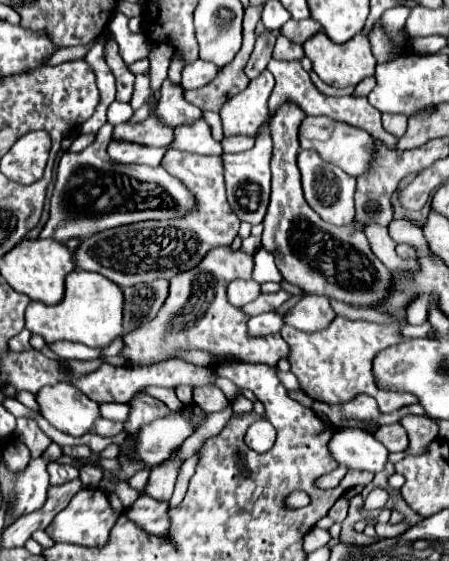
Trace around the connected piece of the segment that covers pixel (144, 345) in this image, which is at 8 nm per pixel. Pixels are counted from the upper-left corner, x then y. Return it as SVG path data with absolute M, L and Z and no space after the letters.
M210 249L204 261L196 265L196 269L184 271L170 279L170 291L164 307L152 321L124 335L124 349L120 355L128 361L128 365L152 365L156 361L174 359L178 349L200 349L214 357L234 357L240 363L264 363L276 367L280 359L288 357L288 343L280 333L252 337L248 333L250 317L240 307L230 305L226 299L228 283L238 277L252 279L252 269L254 257L242 249Z

